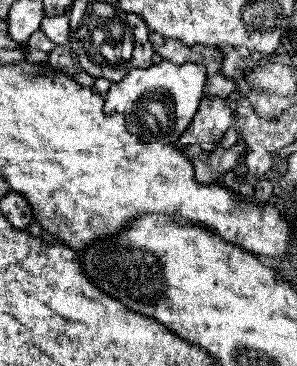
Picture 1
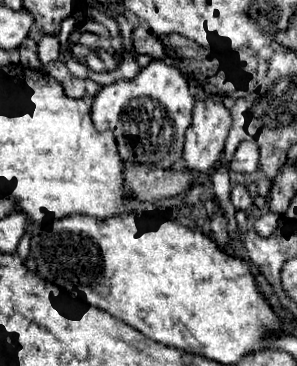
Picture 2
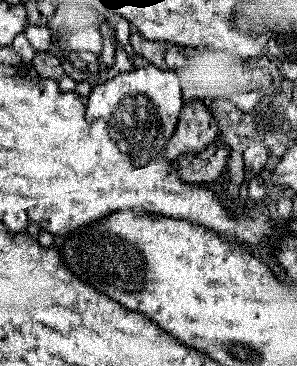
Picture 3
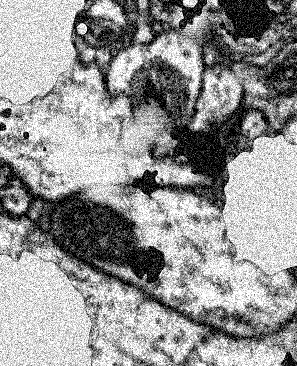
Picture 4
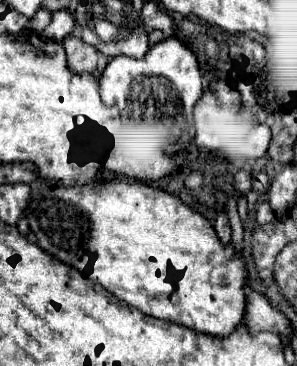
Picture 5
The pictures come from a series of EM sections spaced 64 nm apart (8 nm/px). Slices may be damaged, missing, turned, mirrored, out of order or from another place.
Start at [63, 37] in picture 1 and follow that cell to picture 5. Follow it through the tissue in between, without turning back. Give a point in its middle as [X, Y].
[61, 25]

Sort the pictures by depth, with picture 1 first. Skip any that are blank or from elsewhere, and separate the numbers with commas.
1, 3, 4, 2, 5

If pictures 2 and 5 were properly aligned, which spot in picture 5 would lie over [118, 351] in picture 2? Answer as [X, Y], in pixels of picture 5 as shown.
[114, 324]

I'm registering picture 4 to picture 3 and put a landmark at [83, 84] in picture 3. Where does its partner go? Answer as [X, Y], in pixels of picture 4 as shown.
[106, 51]

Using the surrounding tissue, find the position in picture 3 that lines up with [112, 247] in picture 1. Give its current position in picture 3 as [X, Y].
[108, 243]

